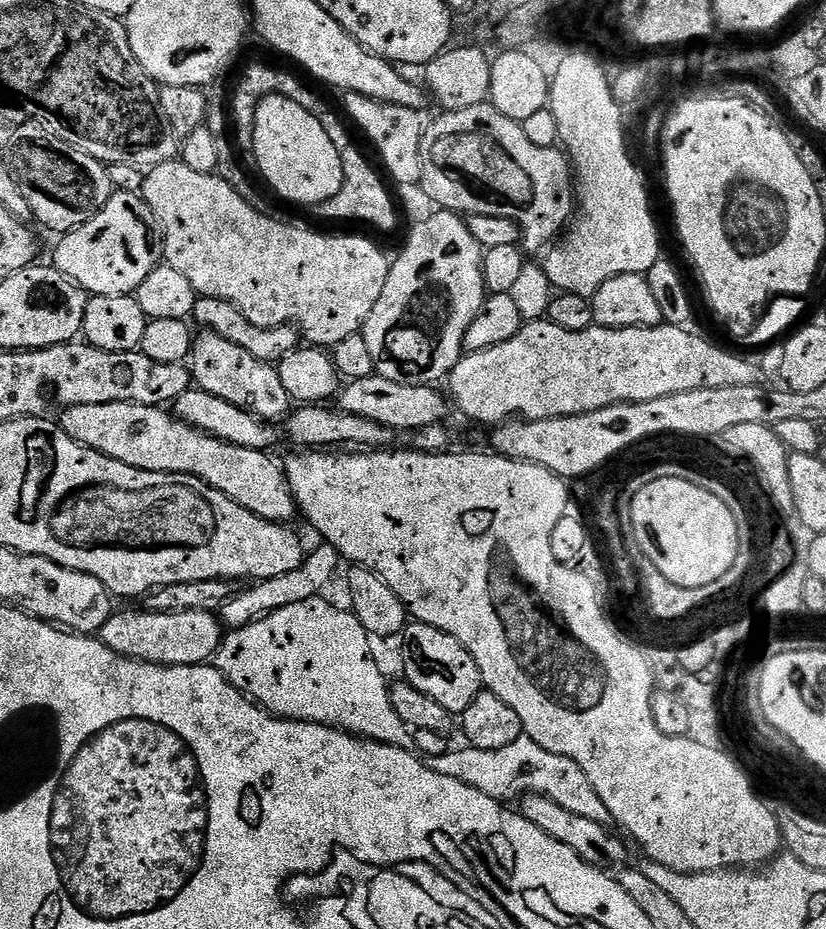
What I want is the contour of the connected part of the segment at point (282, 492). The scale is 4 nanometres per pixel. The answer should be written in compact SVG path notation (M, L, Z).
M106 402L105 404L82 404L73 408L63 409L59 413L60 429L74 442L94 450L98 454L106 454L126 466L134 466L138 470L147 472L161 472L162 474L186 474L214 486L226 498L238 502L246 510L258 514L267 520L277 522L292 522L297 519L298 509L296 500L288 485L288 477L284 475L281 461L271 460L267 451L259 452L246 446L236 446L225 440L214 438L186 422L182 422L171 411L163 407L142 406L130 402Z

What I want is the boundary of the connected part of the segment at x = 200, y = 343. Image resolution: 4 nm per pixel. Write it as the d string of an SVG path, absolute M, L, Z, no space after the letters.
M203 329L193 339L190 371L195 385L204 392L233 402L262 420L278 422L291 411L292 399L282 385L279 369L273 364L262 362L254 354L243 350L242 346L237 346L216 332Z

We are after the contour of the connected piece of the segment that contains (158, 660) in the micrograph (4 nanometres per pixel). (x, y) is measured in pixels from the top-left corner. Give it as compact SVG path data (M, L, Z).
M186 610L185 612L140 612L113 611L112 616L100 627L98 639L119 656L128 656L132 660L147 660L149 664L206 664L215 657L220 641L226 632L220 623L217 613L202 610Z

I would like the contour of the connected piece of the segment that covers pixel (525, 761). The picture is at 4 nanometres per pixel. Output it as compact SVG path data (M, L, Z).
M520 736L510 742L510 746L502 746L502 750L463 747L457 752L455 749L441 756L427 757L426 763L438 774L458 778L458 782L466 782L466 786L474 786L474 790L501 802L512 802L508 800L515 801L529 794L542 794L546 798L554 798L558 806L566 806L570 814L578 814L581 818L590 818L606 825L613 823L610 810L606 810L606 802L598 798L598 790L590 786L590 778L586 778L582 766L570 758L562 758L562 754L550 754L550 750L542 750L542 746L538 746L538 742L529 736Z

